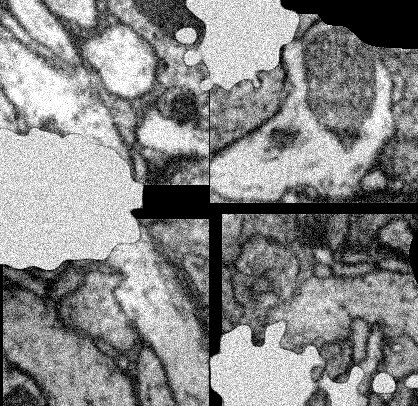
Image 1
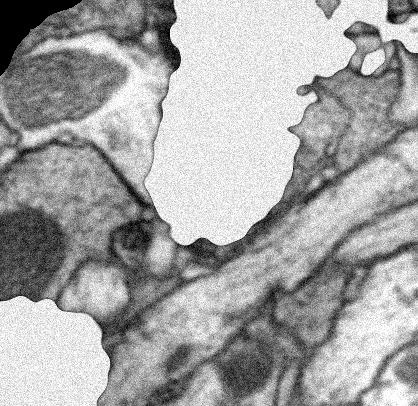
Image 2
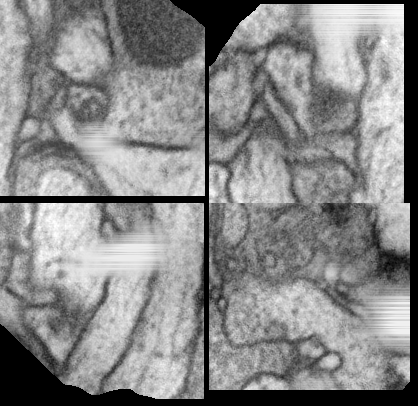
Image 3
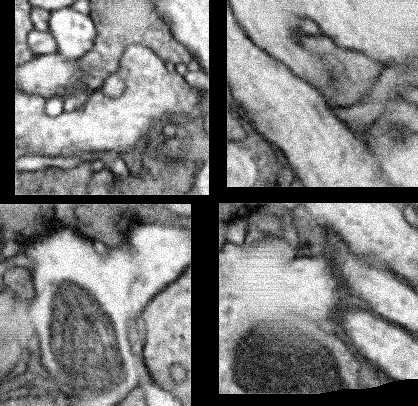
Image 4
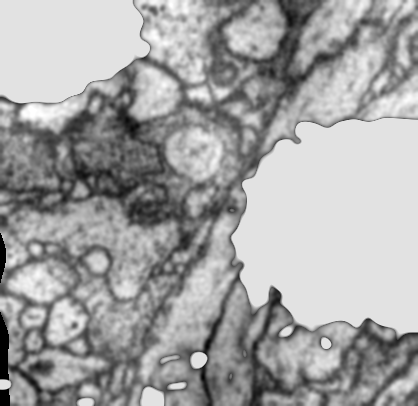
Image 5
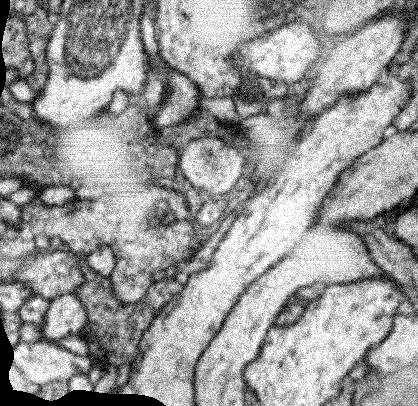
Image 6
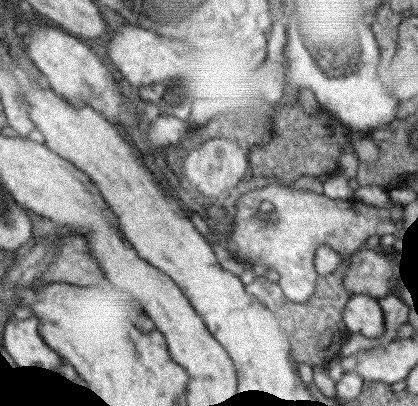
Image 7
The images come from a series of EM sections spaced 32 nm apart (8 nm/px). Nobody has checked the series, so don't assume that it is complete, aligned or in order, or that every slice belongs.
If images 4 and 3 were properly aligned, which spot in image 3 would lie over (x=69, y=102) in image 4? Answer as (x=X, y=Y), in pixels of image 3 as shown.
(x=316, y=353)

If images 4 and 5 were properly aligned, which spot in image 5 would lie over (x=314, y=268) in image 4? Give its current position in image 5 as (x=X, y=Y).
(x=274, y=47)

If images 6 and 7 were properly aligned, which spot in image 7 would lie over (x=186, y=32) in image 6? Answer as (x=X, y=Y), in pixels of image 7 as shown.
(x=239, y=33)

